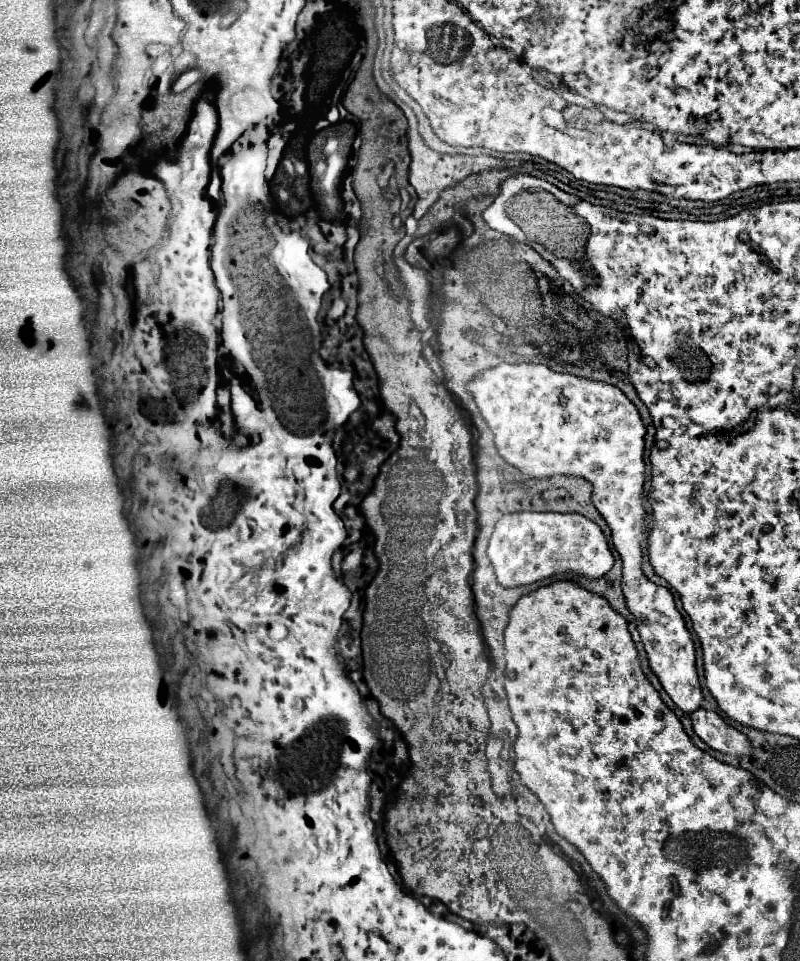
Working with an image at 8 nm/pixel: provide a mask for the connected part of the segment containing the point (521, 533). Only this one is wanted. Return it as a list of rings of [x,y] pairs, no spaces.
[[[516,512],[504,514],[490,538],[488,558],[502,586],[526,586],[558,572],[578,572],[588,578],[602,578],[614,564],[602,530],[580,514]]]

